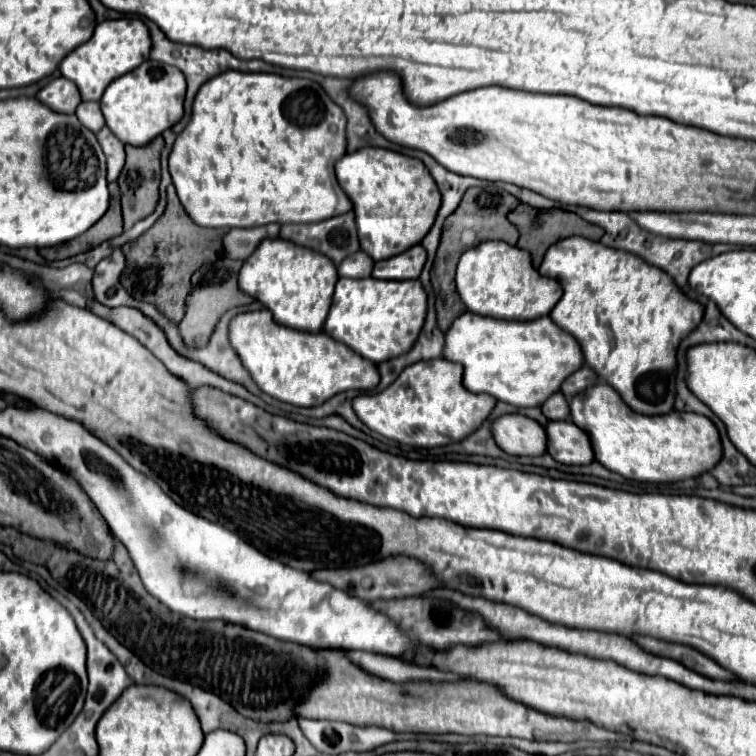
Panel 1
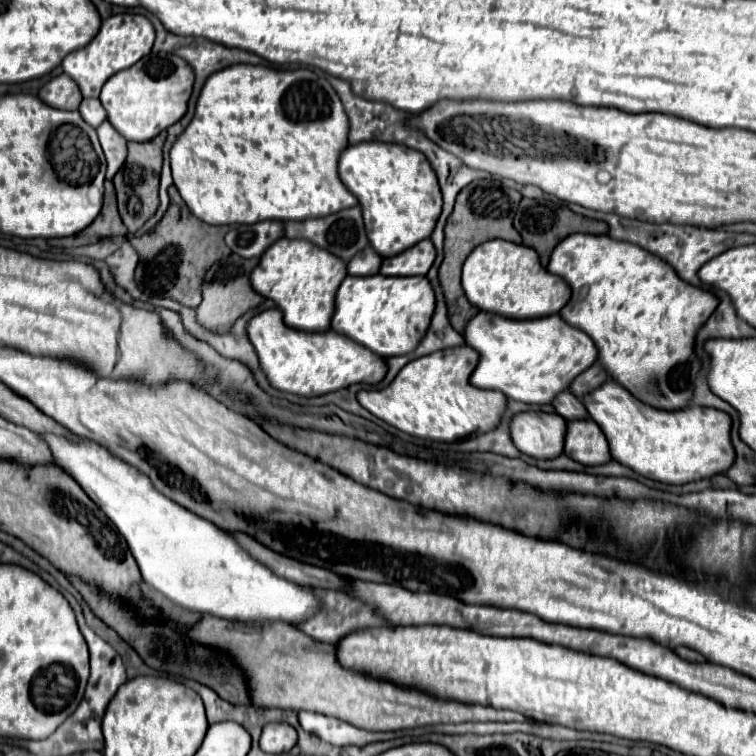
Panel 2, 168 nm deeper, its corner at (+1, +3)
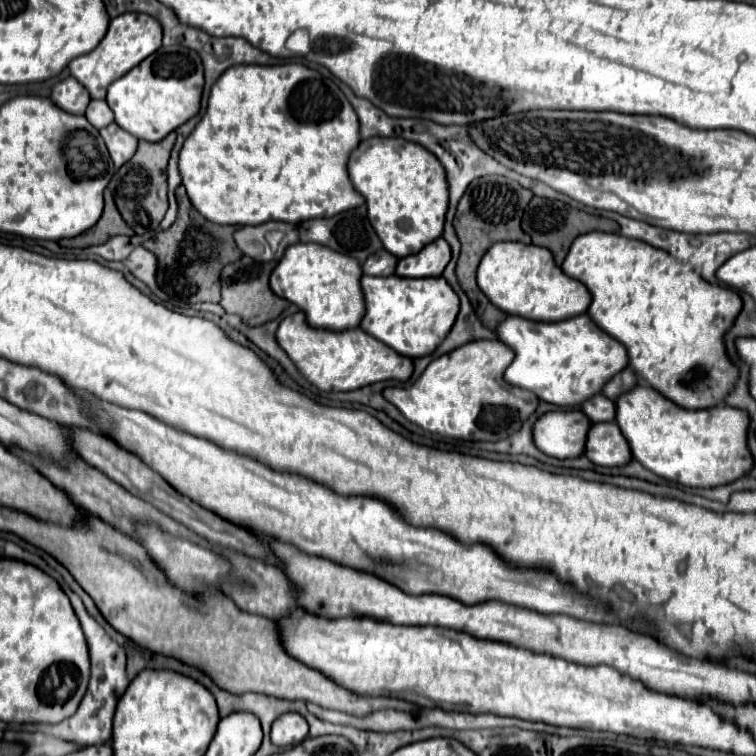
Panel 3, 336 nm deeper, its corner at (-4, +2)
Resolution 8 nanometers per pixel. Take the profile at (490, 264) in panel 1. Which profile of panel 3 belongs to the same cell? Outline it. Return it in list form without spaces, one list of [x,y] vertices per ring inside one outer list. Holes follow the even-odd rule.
[[[521,242],[493,244],[481,258],[477,268],[477,284],[499,310],[539,322],[557,322],[585,314],[591,302],[589,290],[579,280],[563,274],[563,270],[555,266],[547,248],[533,244],[527,246]]]

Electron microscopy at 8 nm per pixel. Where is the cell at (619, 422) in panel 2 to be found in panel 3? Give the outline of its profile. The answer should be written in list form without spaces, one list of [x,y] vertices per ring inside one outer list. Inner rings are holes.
[[[635,386],[617,400],[617,416],[633,458],[653,474],[691,488],[713,488],[745,476],[753,458],[747,448],[749,414],[731,406],[685,410],[649,386]]]

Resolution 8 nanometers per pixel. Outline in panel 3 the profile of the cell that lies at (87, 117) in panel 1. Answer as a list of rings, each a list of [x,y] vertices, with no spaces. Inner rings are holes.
[[[91,100],[89,106],[87,106],[87,112],[85,112],[87,120],[99,130],[99,128],[105,128],[113,122],[113,112],[111,108],[107,106],[105,100]]]

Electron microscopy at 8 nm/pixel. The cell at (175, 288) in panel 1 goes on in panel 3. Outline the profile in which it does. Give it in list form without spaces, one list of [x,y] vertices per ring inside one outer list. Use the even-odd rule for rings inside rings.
[[[177,188],[177,202],[179,214],[171,228],[159,232],[153,240],[143,242],[147,250],[151,250],[157,258],[157,284],[159,288],[181,302],[195,304],[195,302],[219,302],[219,276],[225,264],[239,260],[243,254],[239,252],[233,232],[235,226],[219,226],[205,220],[189,202],[185,188]]]

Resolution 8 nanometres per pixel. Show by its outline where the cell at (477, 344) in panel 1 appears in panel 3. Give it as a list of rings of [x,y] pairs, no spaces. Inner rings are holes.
[[[587,314],[561,322],[533,322],[521,316],[507,316],[507,320],[495,328],[495,334],[497,340],[515,354],[503,372],[503,380],[555,406],[579,406],[589,396],[601,392],[603,384],[627,366],[625,348],[597,328]]]

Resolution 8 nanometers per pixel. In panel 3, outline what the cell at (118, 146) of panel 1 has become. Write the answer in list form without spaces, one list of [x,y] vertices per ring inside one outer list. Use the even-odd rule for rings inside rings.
[[[115,122],[109,124],[107,128],[101,130],[101,136],[105,140],[105,146],[111,154],[111,160],[115,164],[115,168],[119,170],[127,160],[131,160],[131,156],[137,150],[137,138],[131,136],[129,132],[125,132],[123,128],[119,128]]]

